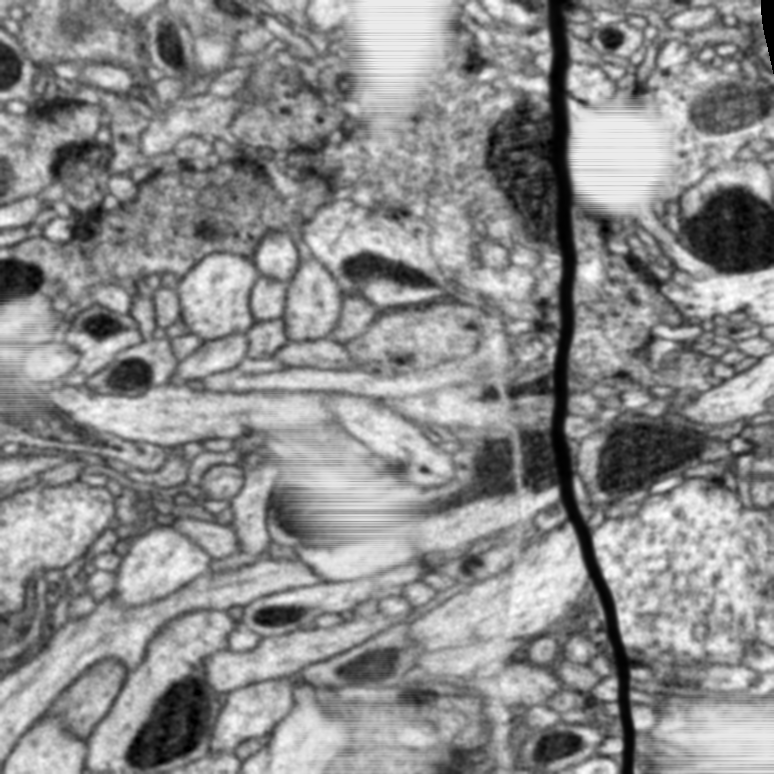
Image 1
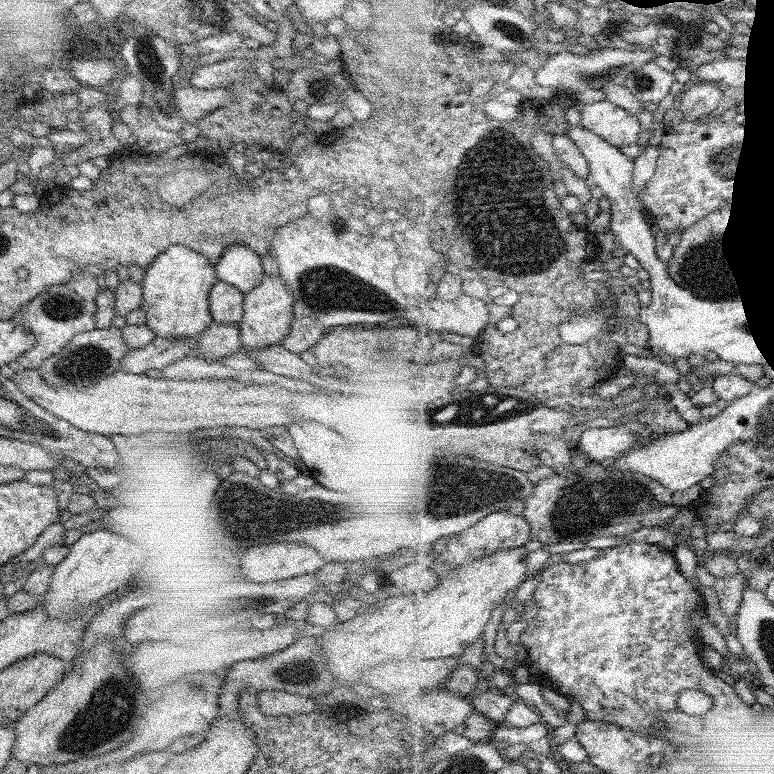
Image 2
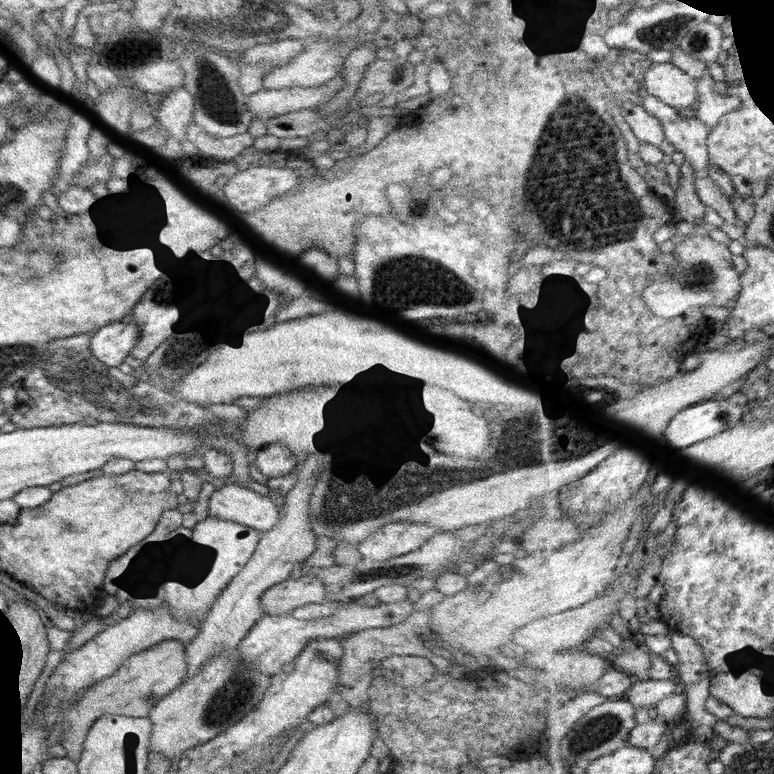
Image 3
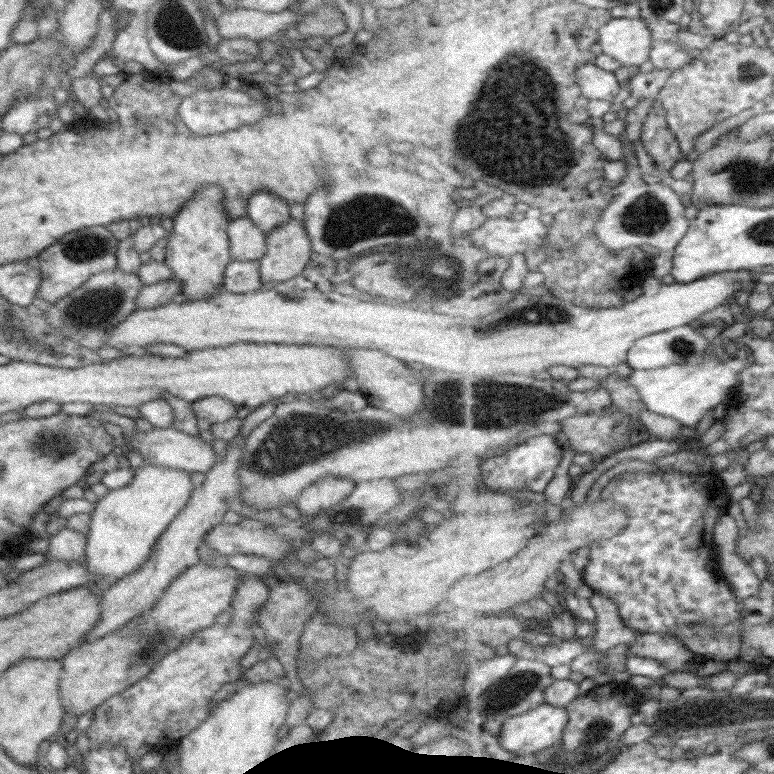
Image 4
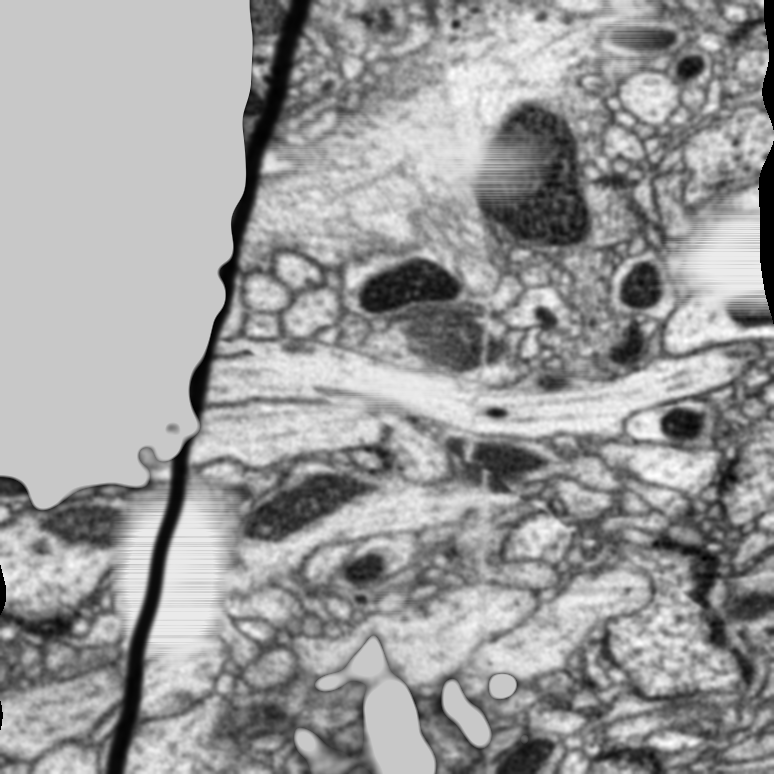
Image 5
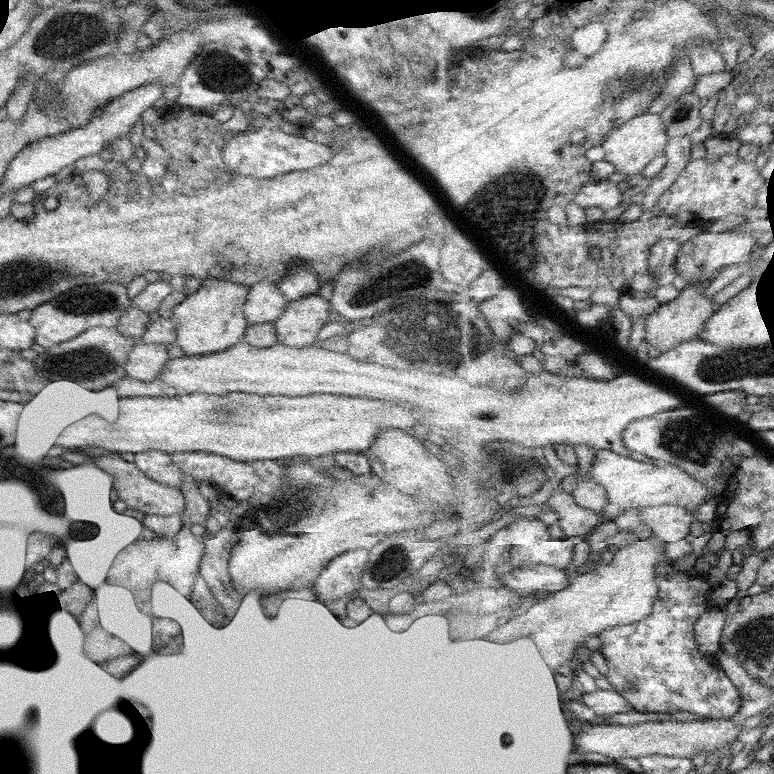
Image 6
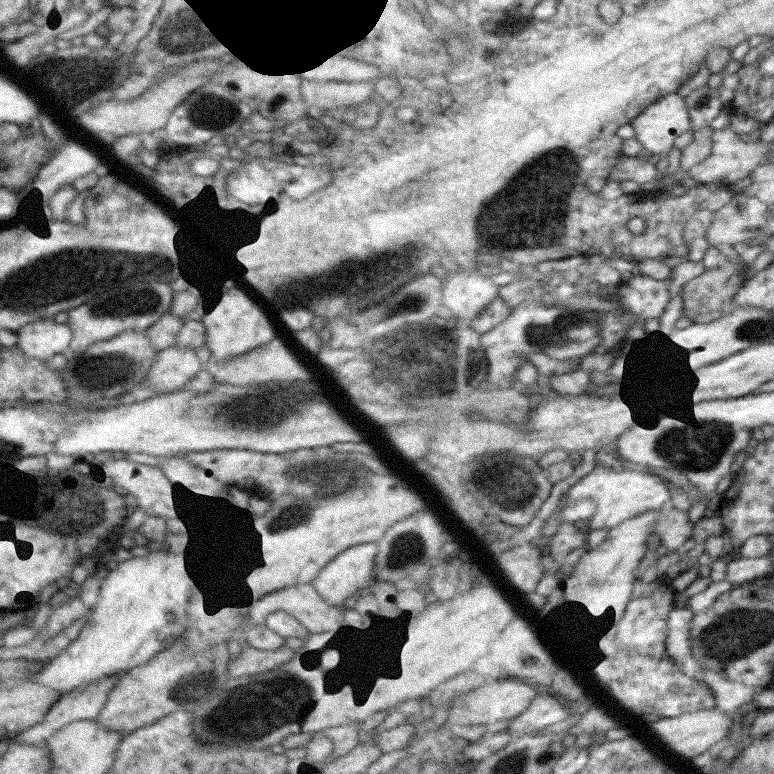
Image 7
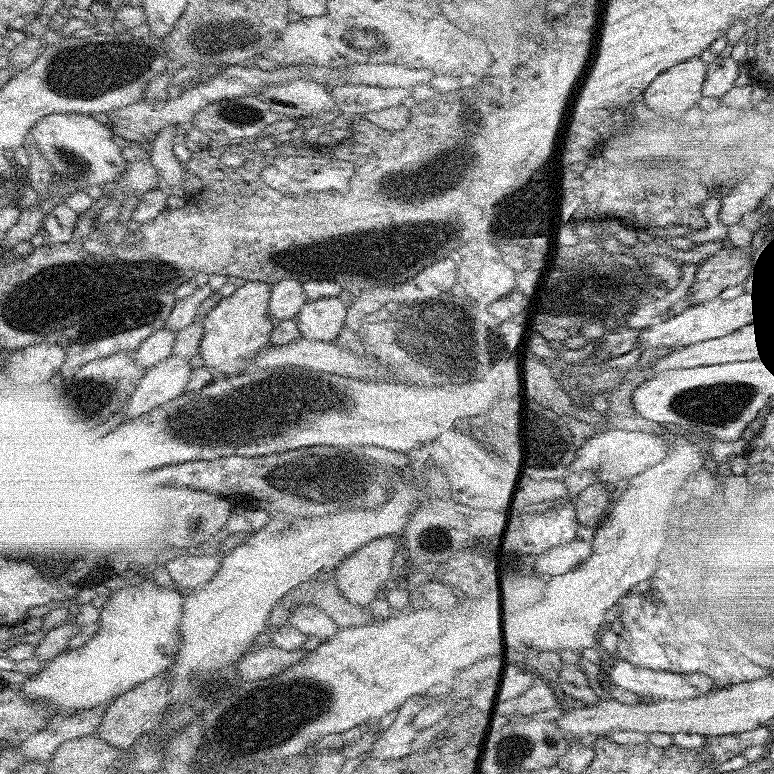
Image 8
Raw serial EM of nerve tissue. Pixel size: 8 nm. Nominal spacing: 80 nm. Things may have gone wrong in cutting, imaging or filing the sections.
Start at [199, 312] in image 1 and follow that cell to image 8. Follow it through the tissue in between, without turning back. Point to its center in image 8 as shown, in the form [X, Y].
[236, 328]

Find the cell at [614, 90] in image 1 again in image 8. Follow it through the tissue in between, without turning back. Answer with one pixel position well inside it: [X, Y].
[673, 95]

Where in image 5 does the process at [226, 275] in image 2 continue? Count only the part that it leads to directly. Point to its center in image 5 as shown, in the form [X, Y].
[296, 272]

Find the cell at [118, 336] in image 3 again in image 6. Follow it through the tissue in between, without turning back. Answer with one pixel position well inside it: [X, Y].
[8, 333]

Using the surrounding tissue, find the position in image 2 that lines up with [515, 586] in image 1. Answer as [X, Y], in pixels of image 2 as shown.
[422, 607]

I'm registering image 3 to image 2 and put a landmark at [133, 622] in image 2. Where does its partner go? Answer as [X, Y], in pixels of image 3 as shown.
[253, 601]

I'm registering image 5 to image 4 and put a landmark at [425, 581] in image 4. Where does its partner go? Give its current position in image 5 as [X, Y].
[437, 644]

